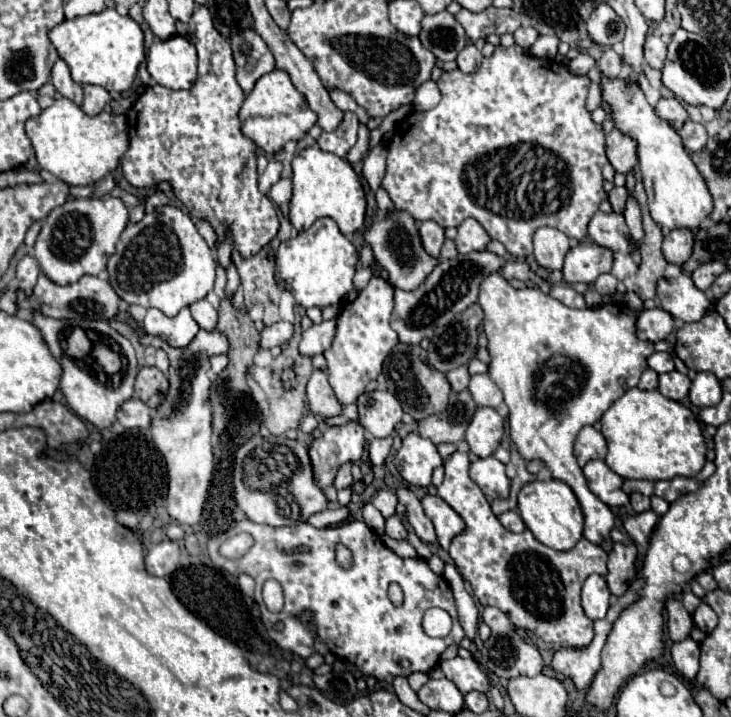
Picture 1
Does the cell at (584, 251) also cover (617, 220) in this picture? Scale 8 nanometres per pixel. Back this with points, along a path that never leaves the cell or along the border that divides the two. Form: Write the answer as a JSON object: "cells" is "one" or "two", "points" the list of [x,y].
{"cells":"two","points":[[586,239],[592,240],[593,242],[600,244],[601,246],[612,247],[612,249],[616,251],[616,253]]}

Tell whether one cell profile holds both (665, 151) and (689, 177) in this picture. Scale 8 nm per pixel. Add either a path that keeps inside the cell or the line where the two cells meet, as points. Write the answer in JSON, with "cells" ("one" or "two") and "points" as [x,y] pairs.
{"cells":"one","points":[[681,163]]}

